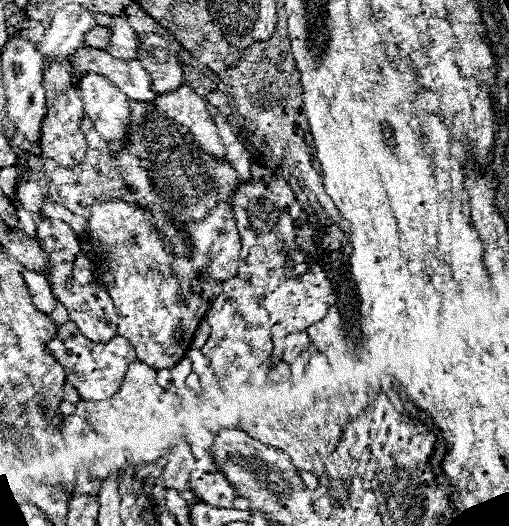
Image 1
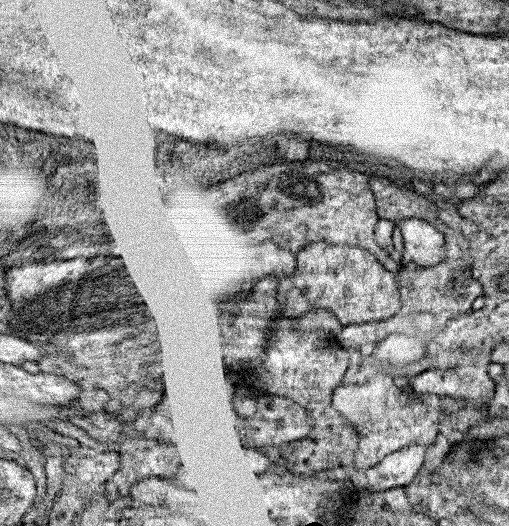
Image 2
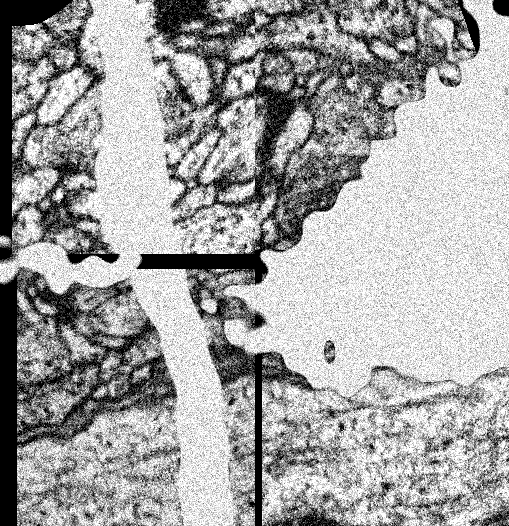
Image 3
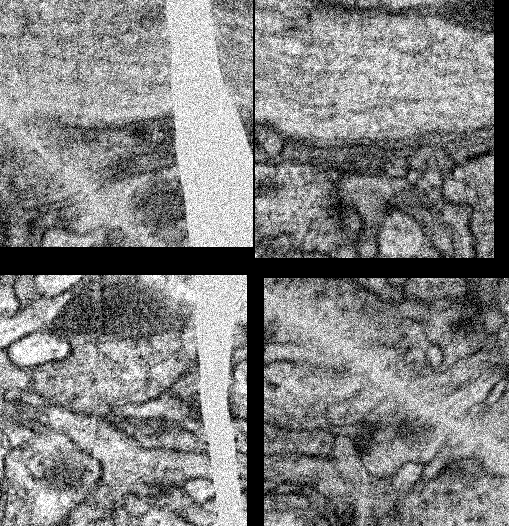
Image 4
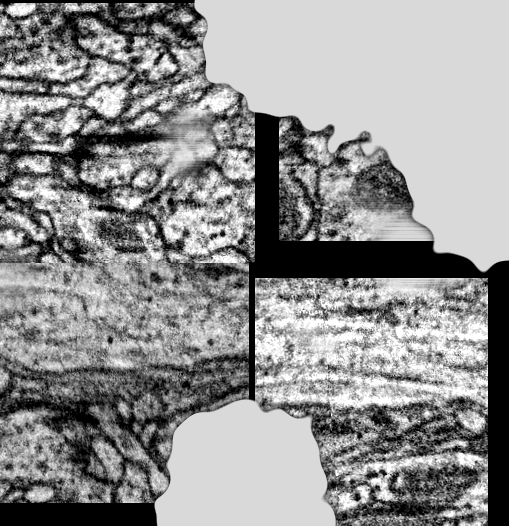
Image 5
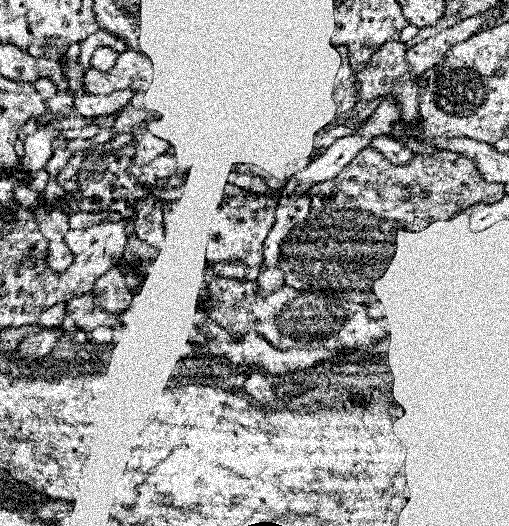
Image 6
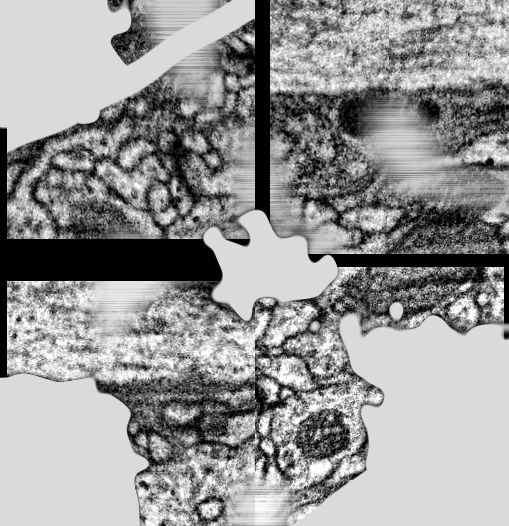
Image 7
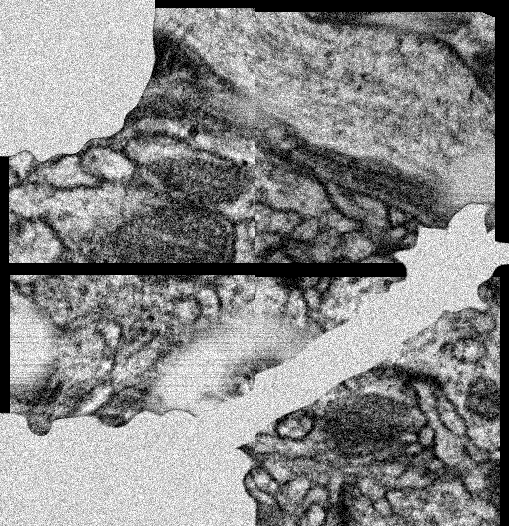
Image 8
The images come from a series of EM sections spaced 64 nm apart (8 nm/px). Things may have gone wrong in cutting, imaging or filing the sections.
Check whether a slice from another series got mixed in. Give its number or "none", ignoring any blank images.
none

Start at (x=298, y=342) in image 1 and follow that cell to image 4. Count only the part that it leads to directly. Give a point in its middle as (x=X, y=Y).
(x=351, y=218)

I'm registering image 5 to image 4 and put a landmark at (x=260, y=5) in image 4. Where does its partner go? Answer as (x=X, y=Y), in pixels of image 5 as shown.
(x=449, y=291)

